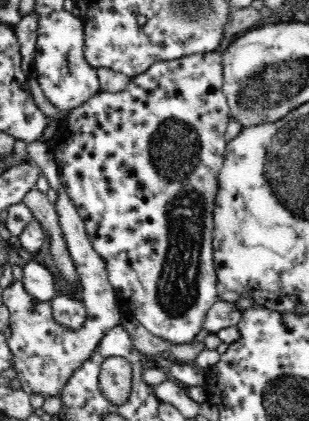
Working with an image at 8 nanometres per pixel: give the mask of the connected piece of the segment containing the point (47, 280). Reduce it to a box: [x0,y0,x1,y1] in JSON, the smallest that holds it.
[22,261,57,300]

